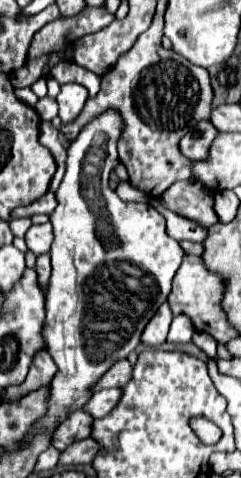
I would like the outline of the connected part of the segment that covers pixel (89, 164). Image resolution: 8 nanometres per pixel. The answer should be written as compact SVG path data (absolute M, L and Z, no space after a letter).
M105 111L103 115L99 115L97 119L93 119L81 133L79 137L69 145L67 149L67 171L65 171L65 177L61 181L61 187L59 191L55 193L57 195L57 209L49 215L51 219L51 225L53 225L53 233L55 233L55 241L53 241L53 247L51 247L51 263L53 263L53 273L51 273L51 279L49 279L49 285L45 289L45 323L43 323L43 339L45 339L45 345L47 345L47 351L51 353L53 361L57 363L57 373L55 373L55 379L51 381L51 395L49 395L49 411L47 415L37 423L37 429L39 431L49 431L51 435L55 433L57 425L71 413L71 411L77 411L81 409L89 397L93 395L93 387L95 383L105 375L105 371L119 359L125 359L137 345L139 345L139 337L145 329L145 325L149 323L151 315L155 315L155 311L159 309L159 305L167 299L169 291L171 291L171 281L181 265L181 259L185 255L185 251L181 249L181 245L171 239L165 231L165 219L163 215L153 209L149 203L125 203L117 197L117 193L109 187L110 173L119 165L119 157L117 157L117 141L123 133L123 119L119 117L117 111Z

